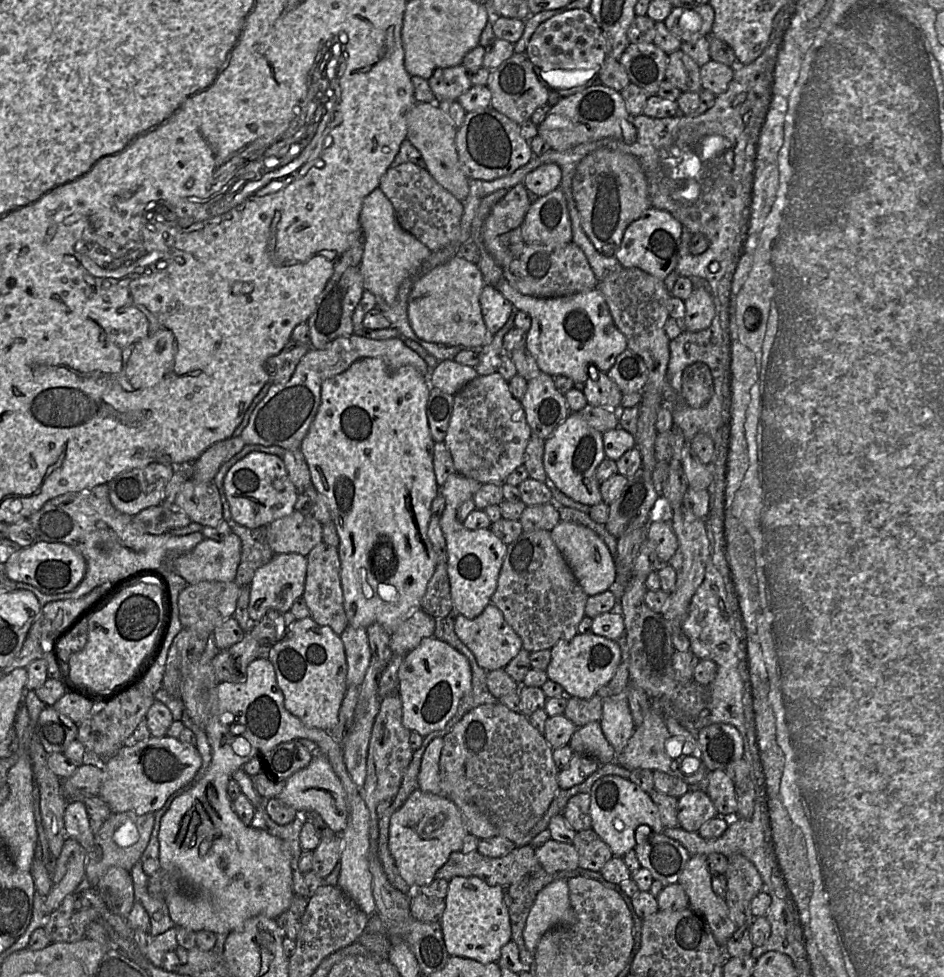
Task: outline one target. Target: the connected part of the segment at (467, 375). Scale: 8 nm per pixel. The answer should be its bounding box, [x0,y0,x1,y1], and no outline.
[429,360,478,395]

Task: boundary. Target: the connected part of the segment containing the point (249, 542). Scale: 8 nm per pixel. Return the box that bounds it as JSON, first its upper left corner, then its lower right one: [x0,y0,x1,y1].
[228,519,274,587]

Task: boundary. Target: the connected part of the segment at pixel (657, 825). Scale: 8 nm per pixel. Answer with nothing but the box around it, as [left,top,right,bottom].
[590,775,664,857]

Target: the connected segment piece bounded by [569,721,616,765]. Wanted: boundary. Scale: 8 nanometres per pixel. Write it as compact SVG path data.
M600 721L579 727L570 739L569 745L574 753L593 757L602 765L614 763L616 758L615 750L603 734Z

